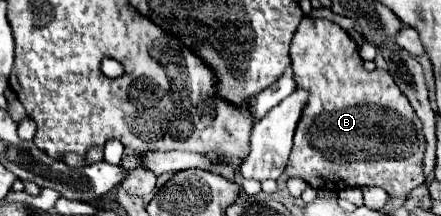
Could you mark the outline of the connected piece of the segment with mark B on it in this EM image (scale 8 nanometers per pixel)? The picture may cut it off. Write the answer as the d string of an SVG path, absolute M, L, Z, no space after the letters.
M303 17L291 41L291 69L299 89L309 93L307 105L295 129L295 143L287 163L287 177L301 177L311 187L339 191L343 187L381 185L391 197L405 197L411 189L425 183L421 155L425 139L417 115L389 71L367 71L359 55L359 45L345 29L327 19Z

